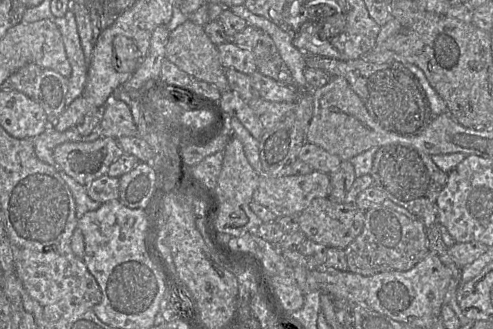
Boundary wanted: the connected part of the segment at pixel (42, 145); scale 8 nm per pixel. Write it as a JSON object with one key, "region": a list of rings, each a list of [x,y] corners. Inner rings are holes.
{"region":[[[49,126],[44,133],[34,139],[34,150],[40,161],[57,167],[53,152],[58,145],[65,142],[92,142],[101,136],[99,131],[88,136],[82,136],[77,132],[76,127],[59,132]]]}

